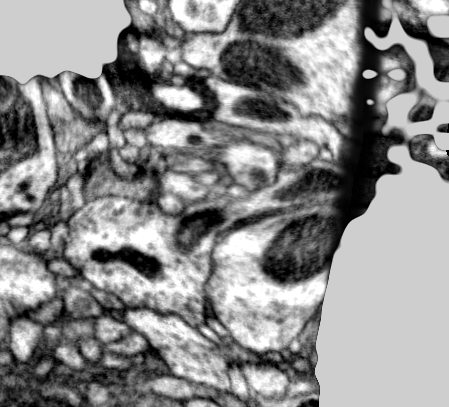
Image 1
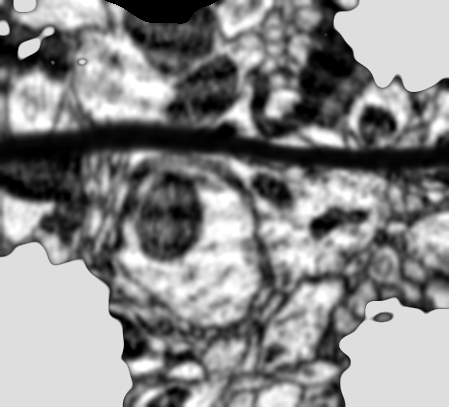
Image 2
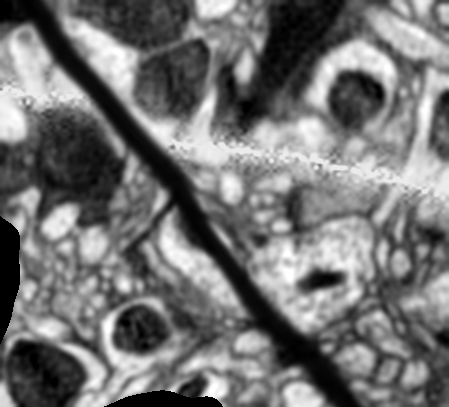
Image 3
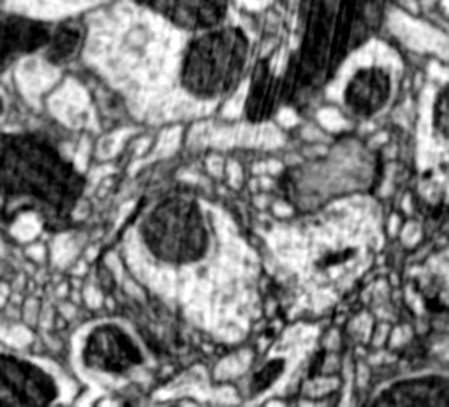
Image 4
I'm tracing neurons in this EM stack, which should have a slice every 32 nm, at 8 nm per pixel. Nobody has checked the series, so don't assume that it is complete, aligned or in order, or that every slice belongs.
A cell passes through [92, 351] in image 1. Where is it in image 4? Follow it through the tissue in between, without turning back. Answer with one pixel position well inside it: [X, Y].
[382, 333]

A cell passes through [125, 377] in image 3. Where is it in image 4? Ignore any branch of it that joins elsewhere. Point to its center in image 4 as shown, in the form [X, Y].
[107, 354]

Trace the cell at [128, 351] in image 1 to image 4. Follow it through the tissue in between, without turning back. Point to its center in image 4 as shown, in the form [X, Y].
[331, 340]

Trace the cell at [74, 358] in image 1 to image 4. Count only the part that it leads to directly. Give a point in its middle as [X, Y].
[403, 332]

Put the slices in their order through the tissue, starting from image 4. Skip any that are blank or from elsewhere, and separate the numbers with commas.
4, 3, 2, 1

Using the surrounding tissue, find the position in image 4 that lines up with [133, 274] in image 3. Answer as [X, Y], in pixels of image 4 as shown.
[103, 288]

